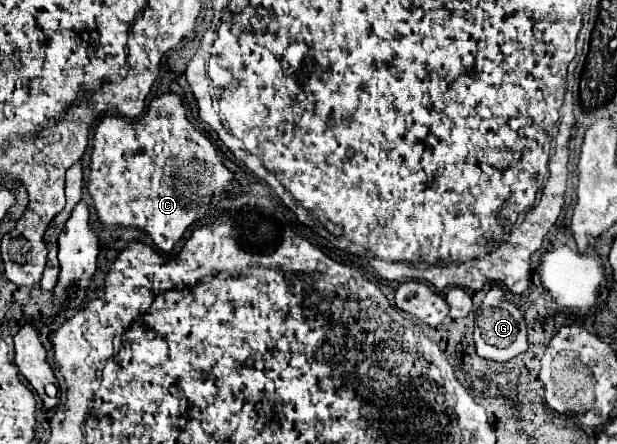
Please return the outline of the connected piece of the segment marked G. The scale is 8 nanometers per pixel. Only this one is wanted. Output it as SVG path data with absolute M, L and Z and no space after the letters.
M494 285L480 309L476 311L476 327L474 327L474 345L476 345L476 353L482 359L490 359L490 361L498 361L498 363L506 363L510 359L514 359L516 355L524 353L528 349L528 337L526 337L526 323L524 323L524 315L520 313L518 307L514 307L506 297L500 285Z

